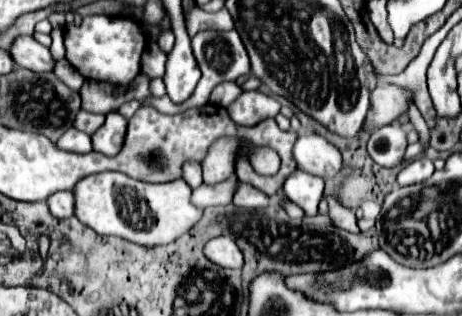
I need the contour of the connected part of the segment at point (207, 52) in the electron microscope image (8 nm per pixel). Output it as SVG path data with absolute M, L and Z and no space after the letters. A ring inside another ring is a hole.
M235 29L233 31L201 31L191 39L191 47L193 47L193 55L197 59L197 65L201 69L201 79L197 83L197 89L195 89L193 97L183 105L175 105L173 101L169 101L167 95L163 95L163 97L147 97L147 99L141 101L141 105L149 105L149 107L155 107L161 113L171 113L171 115L181 113L181 111L189 109L191 105L209 103L209 95L211 95L215 85L219 85L223 81L235 81L237 77L251 73L249 55L247 55L245 45L243 45L243 41L241 41L241 37L239 37L239 33Z

